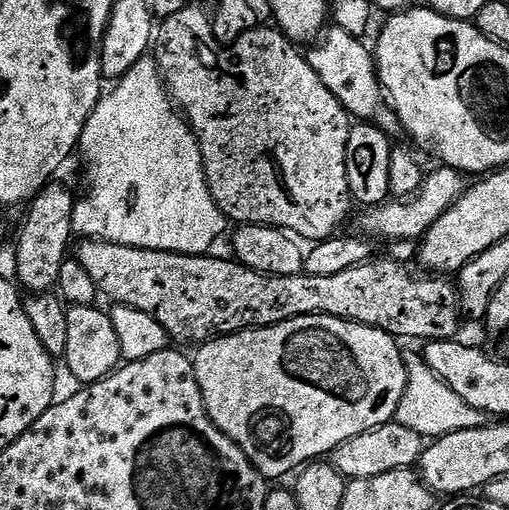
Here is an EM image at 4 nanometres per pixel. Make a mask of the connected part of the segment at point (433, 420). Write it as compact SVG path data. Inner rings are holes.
M421 356L406 357L406 390L398 404L397 424L416 431L424 439L443 437L445 433L461 429L475 429L484 423L484 414L468 407L452 387L448 387L426 366Z

